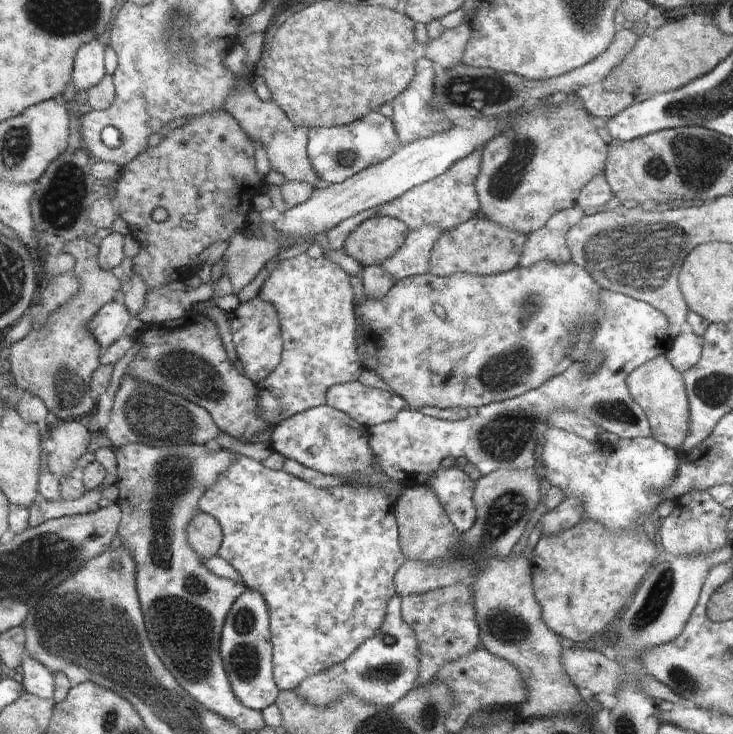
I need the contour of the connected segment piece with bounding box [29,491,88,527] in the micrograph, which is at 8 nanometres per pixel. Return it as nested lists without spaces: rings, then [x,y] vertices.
[[[88,491],[79,499],[73,501],[47,501],[44,497],[38,496],[38,506],[30,506],[30,527],[38,526],[46,520],[55,519],[61,516],[72,516],[88,512]]]

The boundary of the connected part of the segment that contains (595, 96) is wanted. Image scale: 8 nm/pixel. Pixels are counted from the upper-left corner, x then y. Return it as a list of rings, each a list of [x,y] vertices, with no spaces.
[[[588,91],[584,95],[584,108],[598,122],[602,119],[613,118],[618,112],[633,106],[634,99],[631,92],[602,91],[599,93]]]

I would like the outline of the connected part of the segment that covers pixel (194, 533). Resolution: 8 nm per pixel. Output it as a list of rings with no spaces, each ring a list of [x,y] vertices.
[[[200,511],[188,523],[187,539],[198,557],[210,559],[217,555],[220,549],[223,532],[213,516]]]

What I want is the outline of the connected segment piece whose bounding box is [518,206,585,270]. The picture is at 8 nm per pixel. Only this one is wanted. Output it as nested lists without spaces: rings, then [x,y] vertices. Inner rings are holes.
[[[576,206],[552,216],[542,229],[526,238],[518,260],[518,270],[528,270],[538,262],[554,262],[556,266],[572,262],[566,236],[568,230],[576,226],[584,216],[585,212]]]

